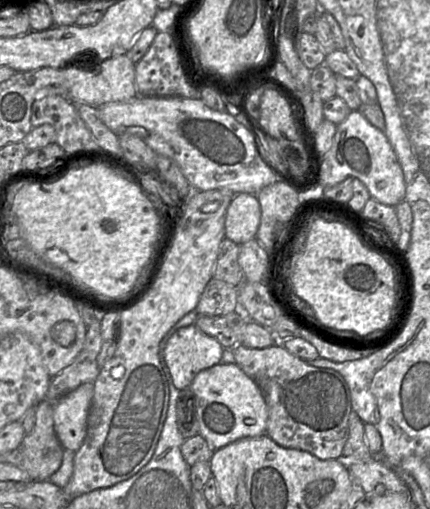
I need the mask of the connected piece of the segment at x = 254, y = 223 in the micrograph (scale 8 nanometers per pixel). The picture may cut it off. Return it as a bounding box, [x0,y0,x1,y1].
[225,194,261,245]

